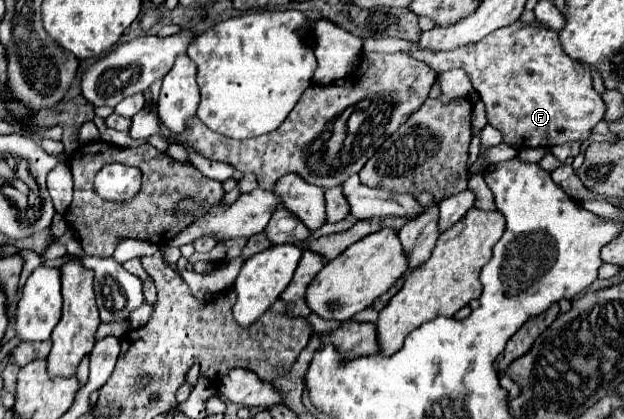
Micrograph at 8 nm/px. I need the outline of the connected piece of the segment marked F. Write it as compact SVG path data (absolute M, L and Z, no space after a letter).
M516 21L508 27L502 27L490 35L486 35L478 43L468 43L468 45L462 45L462 47L456 47L450 51L424 49L416 43L410 43L406 39L396 39L396 37L392 37L392 39L366 39L362 51L382 51L382 53L402 51L402 53L408 53L408 55L424 61L436 73L442 73L442 71L448 71L454 67L462 67L466 73L470 73L472 85L486 105L488 123L502 133L502 139L506 145L512 145L516 149L554 147L554 145L562 145L562 143L570 143L570 141L584 143L590 137L596 123L602 121L602 117L604 117L606 105L604 105L602 97L592 87L590 71L582 63L570 59L564 53L564 47L560 45L558 31L546 27L540 21L532 21L532 23Z

